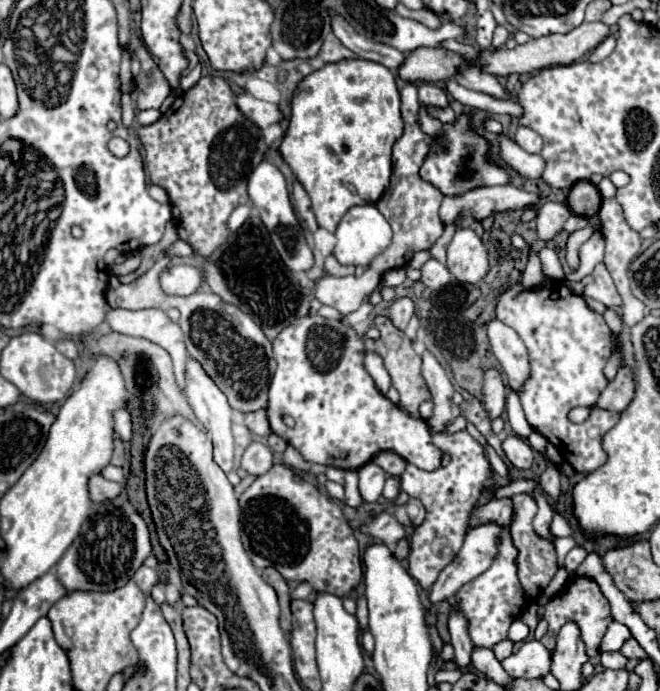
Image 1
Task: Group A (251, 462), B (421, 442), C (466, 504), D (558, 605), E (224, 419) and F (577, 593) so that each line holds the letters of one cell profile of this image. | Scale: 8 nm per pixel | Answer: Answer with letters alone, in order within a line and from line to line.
A
B
C
D F
E

